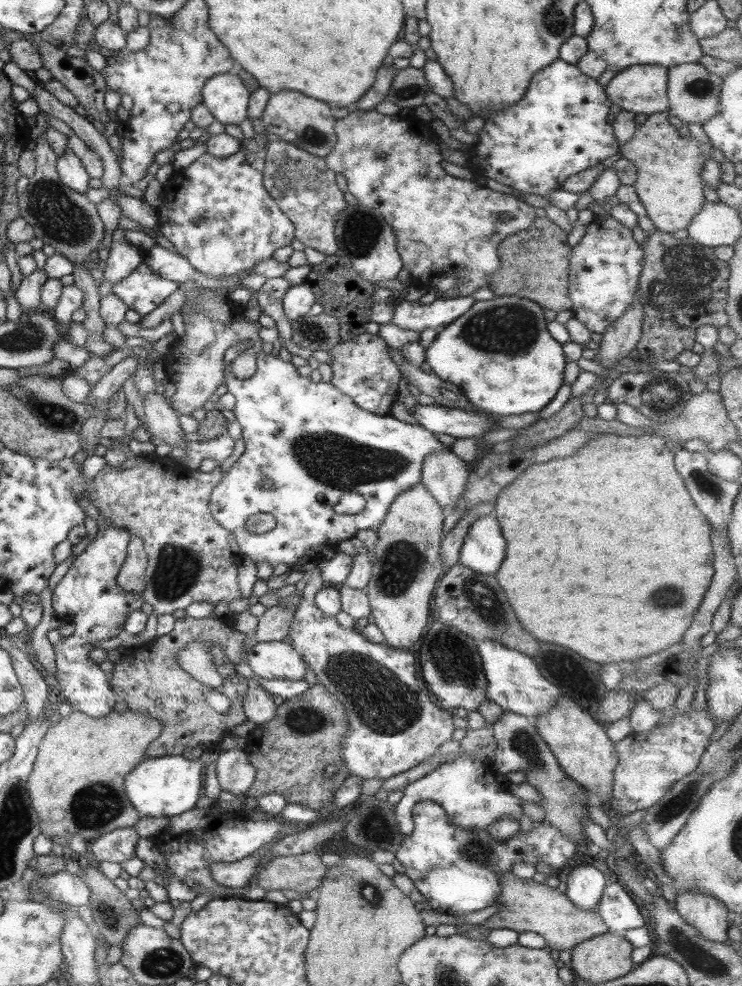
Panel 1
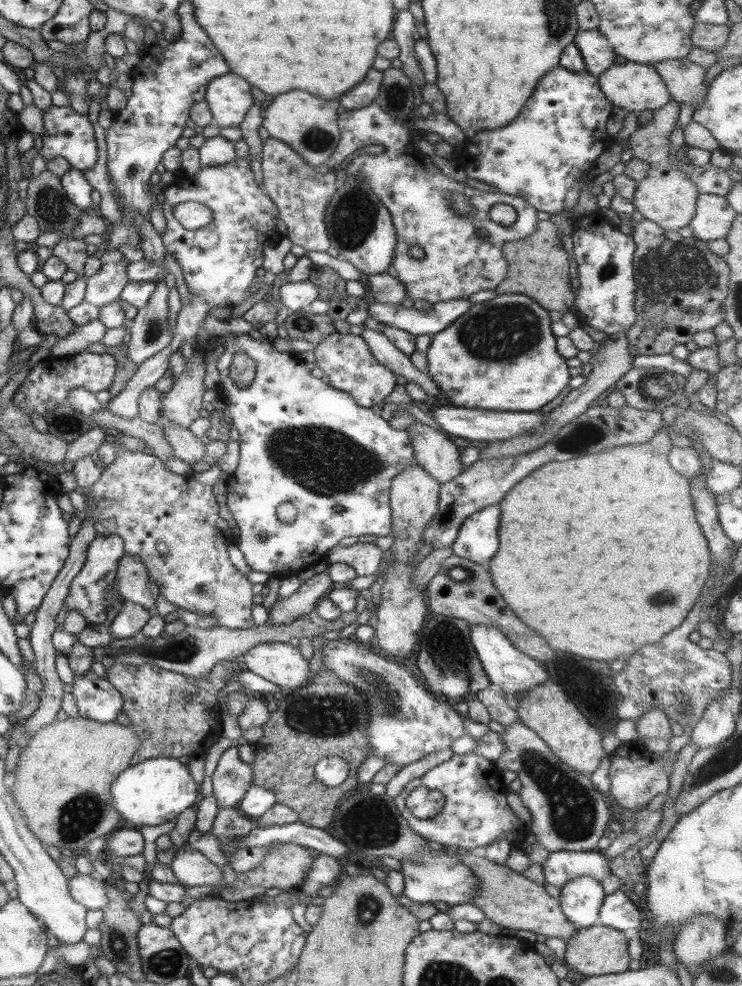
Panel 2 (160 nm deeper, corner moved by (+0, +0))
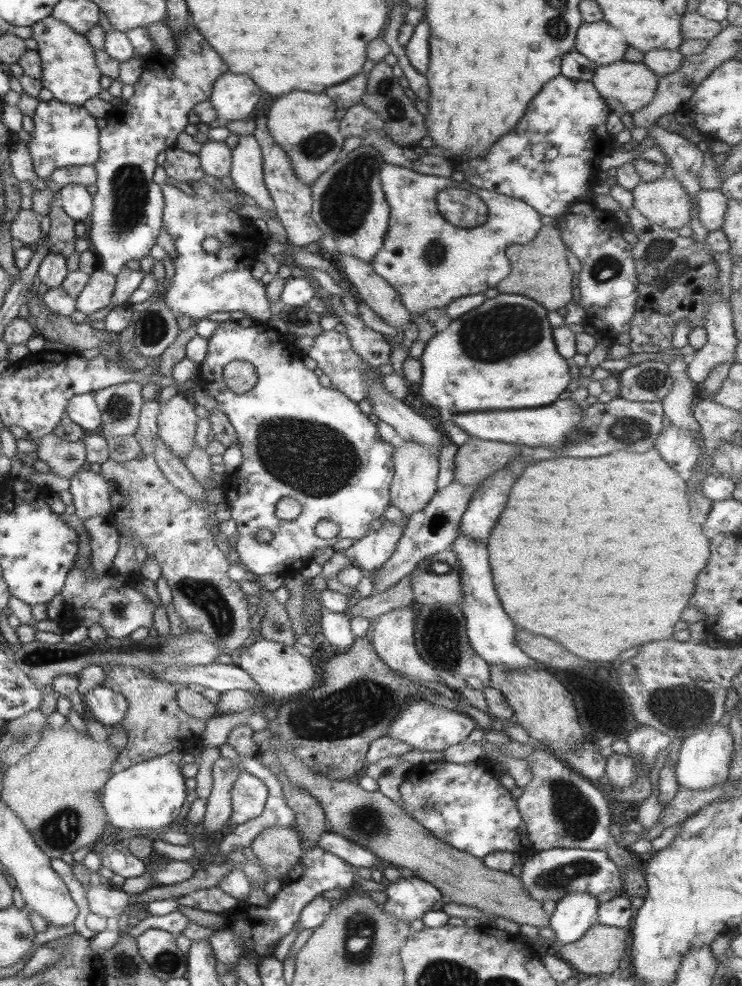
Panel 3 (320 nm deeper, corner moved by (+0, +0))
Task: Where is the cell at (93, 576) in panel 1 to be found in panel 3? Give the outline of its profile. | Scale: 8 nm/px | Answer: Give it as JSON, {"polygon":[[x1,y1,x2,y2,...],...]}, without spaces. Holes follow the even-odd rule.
{"polygon":[[100,685,87,691,81,698,85,701,83,706,87,706,103,726,118,723,126,711,127,702,123,696]]}

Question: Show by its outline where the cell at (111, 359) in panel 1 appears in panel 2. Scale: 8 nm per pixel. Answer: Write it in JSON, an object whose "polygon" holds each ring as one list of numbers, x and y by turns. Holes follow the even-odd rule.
{"polygon":[[85,350,74,355,52,357,48,354,41,362,35,364,28,372,13,393,12,403,25,415,31,413,43,417,53,406,66,403,67,395,74,388,84,388,95,393,99,390,108,390,116,371,116,362,109,354,90,353]]}

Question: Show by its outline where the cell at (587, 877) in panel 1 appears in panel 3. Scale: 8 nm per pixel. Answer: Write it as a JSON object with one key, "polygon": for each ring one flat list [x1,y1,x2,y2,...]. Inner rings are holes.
{"polygon":[[574,892,557,901,555,910,549,915,548,926,553,930,553,936,558,944,571,944,579,940,585,931,595,925,598,904,595,899,586,892]]}

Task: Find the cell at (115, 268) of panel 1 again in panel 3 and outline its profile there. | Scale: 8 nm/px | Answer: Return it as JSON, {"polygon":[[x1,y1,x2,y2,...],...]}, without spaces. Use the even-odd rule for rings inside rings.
{"polygon":[[98,267,90,274,83,290,74,298,75,308,83,314,97,312,110,303,115,285,115,276,101,271]]}

